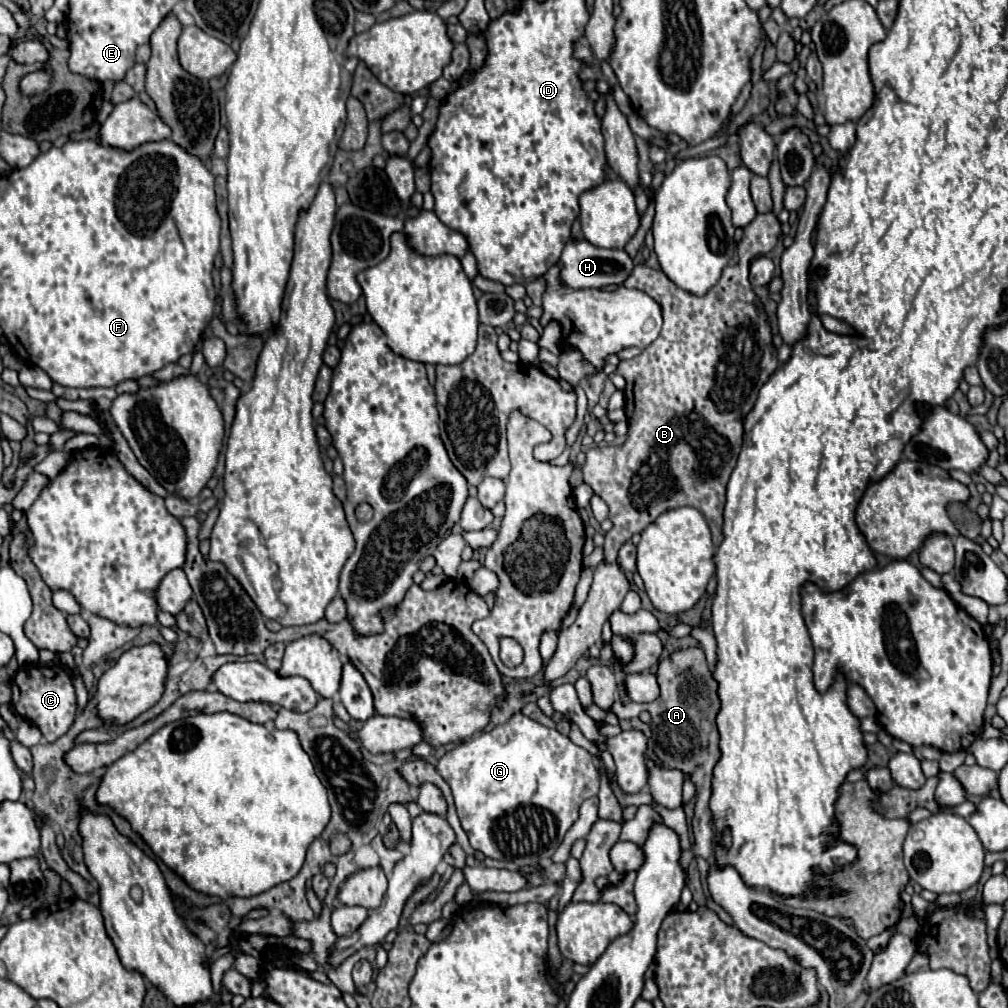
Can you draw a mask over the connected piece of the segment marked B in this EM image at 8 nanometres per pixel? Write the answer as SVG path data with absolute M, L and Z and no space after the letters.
M646 264L636 266L634 272L632 272L632 276L628 276L628 280L626 280L624 284L626 284L628 288L644 290L646 294L650 294L650 296L662 306L664 326L662 326L660 336L658 336L640 356L636 356L636 358L632 358L632 360L622 360L622 362L618 364L618 374L622 374L624 380L626 380L626 388L624 388L624 402L626 402L626 404L624 404L624 410L626 410L626 418L628 418L628 426L630 426L630 428L628 428L628 434L626 434L626 442L624 442L622 446L596 446L596 448L590 448L590 450L586 452L584 482L594 490L596 496L600 496L600 498L608 504L608 508L610 508L610 520L612 520L614 528L606 534L604 560L602 560L602 562L596 566L596 570L594 570L594 582L592 582L592 586L590 586L590 592L588 592L588 598L586 598L584 606L582 606L580 612L578 612L576 622L574 622L570 628L566 628L564 632L560 632L558 648L556 648L552 660L550 660L550 662L544 666L544 670L542 670L542 672L544 672L544 678L542 678L542 684L544 684L544 686L552 686L554 680L566 676L566 672L568 672L570 668L574 668L574 664L578 662L578 658L584 656L584 652L588 652L588 648L590 648L592 644L600 642L600 634L602 634L604 622L610 618L610 614L612 614L614 610L620 608L620 604L622 604L626 592L630 590L630 584L628 584L628 578L624 576L624 572L622 572L622 568L620 568L620 564L618 564L618 550L620 550L620 546L622 546L624 542L628 542L628 540L632 538L634 532L642 532L650 522L654 522L654 520L656 520L662 512L666 512L666 510L680 508L680 506L692 506L692 508L700 510L700 512L706 516L706 520L710 520L708 524L710 524L710 530L712 530L712 538L716 538L714 544L718 546L718 544L722 542L722 512L724 512L724 502L726 502L726 500L724 500L724 494L726 494L728 478L730 478L730 474L732 474L732 470L734 470L734 466L736 466L736 458L738 458L740 448L742 448L742 432L744 432L744 430L742 430L742 418L744 418L744 416L750 412L750 408L754 406L760 386L762 386L762 384L768 380L768 376L778 368L776 348L774 348L774 344L772 344L772 332L770 332L768 320L766 320L766 314L764 314L764 310L762 310L762 306L760 306L760 300L756 298L754 290L752 290L752 286L750 286L750 282L748 282L748 268L746 268L746 266L742 266L742 264L726 266L724 272L722 272L722 278L718 280L718 284L714 284L714 286L708 290L708 294L704 294L704 296L696 296L696 294L690 294L690 292L678 288L662 270L652 270L652 268L648 268Z

